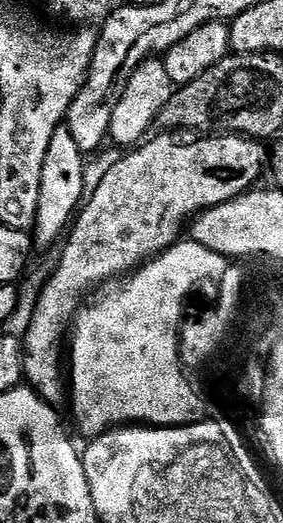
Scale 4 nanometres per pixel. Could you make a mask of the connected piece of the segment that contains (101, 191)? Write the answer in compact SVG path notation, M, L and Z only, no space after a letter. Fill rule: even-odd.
M161 134L165 136L154 135L152 138L146 139L140 146L134 147L132 150L126 151L122 160L117 160L105 173L101 176L101 181L97 184L97 189L88 193L87 199L82 203L79 211L76 213L75 219L72 221L71 227L67 232L67 239L64 241L65 249L61 252L61 261L57 264L57 269L53 272L53 277L45 284L45 289L41 292L41 297L37 300L37 305L33 308L33 317L29 320L29 329L23 335L23 351L25 354L25 368L23 376L26 381L44 399L50 402L57 402L61 396L61 388L63 392L63 341L67 336L67 326L72 325L74 316L77 315L79 309L82 307L83 301L96 289L98 286L105 286L110 283L112 276L120 277L122 274L132 273L134 270L141 267L142 264L150 261L155 256L167 251L173 244L178 243L181 232L181 227L194 219L195 214L206 212L208 208L219 206L228 200L234 200L235 197L241 196L244 192L250 191L254 187L253 184L261 176L261 163L266 163L267 152L260 148L256 139L248 136L235 136L232 134L205 134L200 138L193 138L197 140L180 140L180 135L177 134Z

